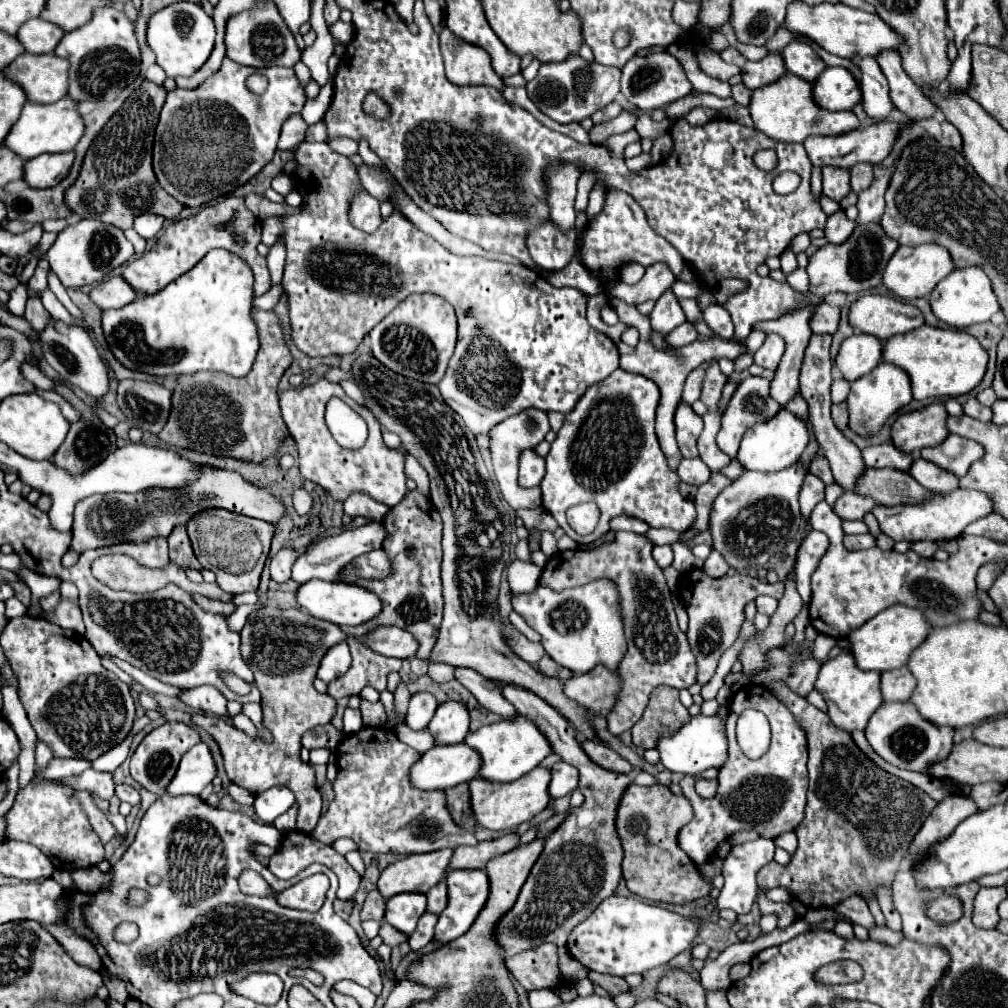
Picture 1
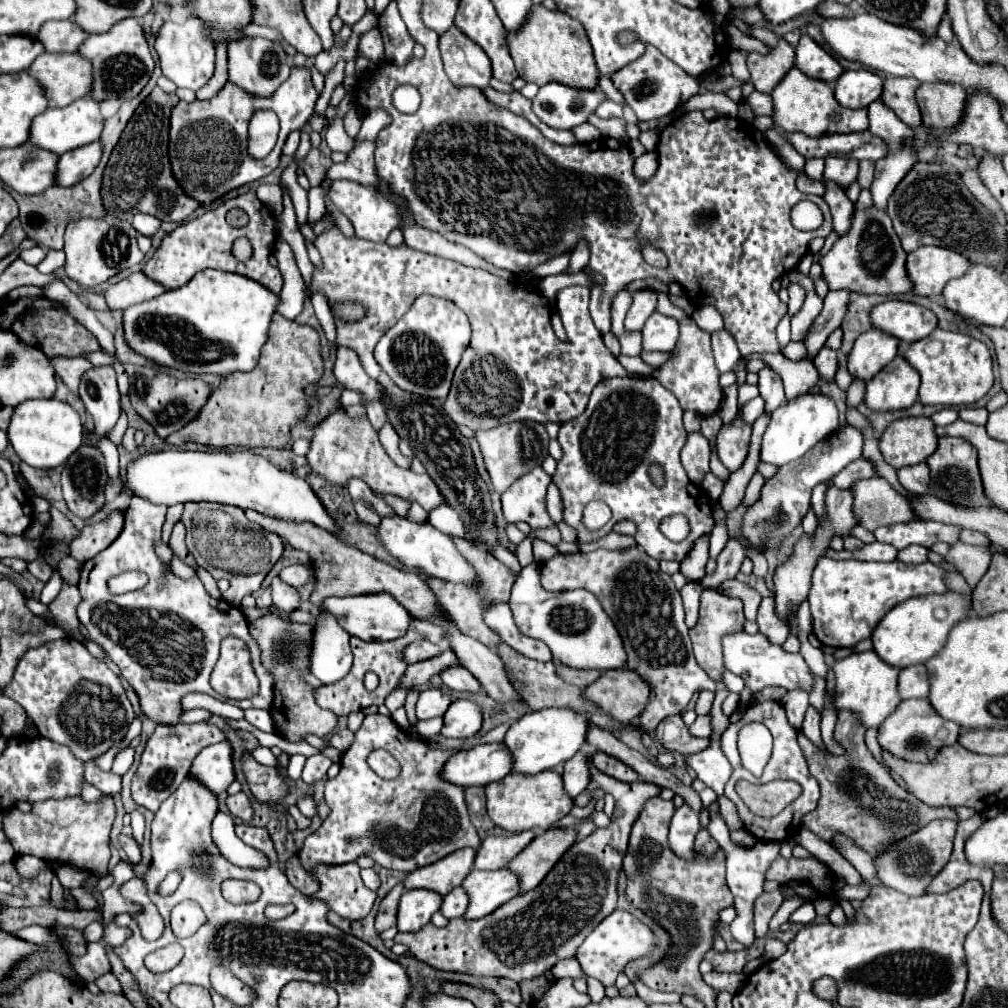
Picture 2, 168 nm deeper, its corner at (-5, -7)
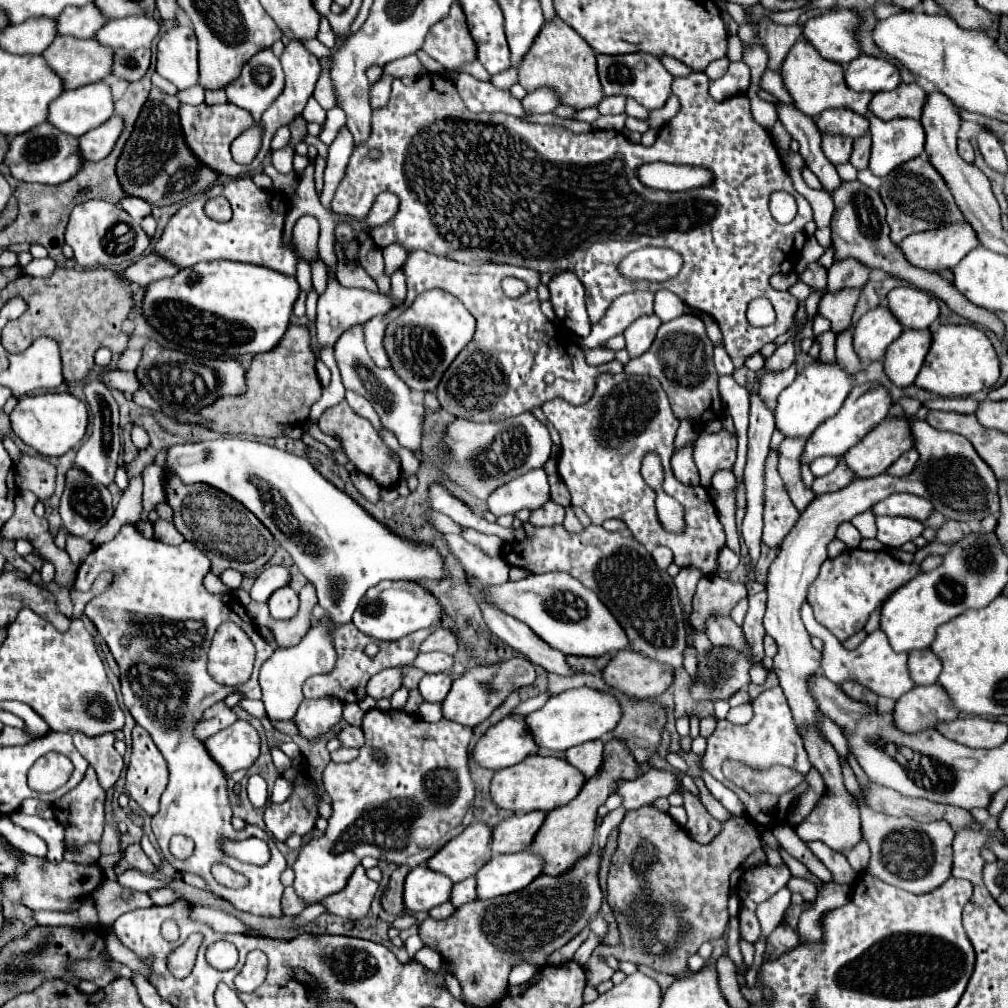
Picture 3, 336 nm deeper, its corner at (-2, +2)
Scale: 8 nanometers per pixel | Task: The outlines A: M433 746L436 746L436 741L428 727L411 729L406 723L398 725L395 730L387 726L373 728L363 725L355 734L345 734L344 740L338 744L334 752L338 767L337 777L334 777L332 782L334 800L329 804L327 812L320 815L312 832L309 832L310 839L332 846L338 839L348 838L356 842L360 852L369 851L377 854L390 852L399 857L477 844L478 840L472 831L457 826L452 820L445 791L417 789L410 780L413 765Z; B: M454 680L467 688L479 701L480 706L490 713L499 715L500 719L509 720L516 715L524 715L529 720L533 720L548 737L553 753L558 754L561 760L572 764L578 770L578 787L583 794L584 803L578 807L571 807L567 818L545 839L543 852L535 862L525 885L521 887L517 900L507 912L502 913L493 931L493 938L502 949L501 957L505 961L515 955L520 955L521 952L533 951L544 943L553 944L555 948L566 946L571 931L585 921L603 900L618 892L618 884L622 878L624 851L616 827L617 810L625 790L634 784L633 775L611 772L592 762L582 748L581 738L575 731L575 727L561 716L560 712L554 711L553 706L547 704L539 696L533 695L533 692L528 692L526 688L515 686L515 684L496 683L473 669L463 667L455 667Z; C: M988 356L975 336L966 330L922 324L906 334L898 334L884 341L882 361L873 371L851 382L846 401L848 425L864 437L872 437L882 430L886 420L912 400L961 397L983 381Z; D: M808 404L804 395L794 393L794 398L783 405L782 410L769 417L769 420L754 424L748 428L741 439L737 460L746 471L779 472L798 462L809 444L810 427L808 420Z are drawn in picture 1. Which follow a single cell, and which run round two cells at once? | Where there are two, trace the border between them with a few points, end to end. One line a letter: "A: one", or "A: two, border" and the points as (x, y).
A: two, border (395, 730), (395, 734), (402, 741), (422, 754)
B: two, border (498, 683), (500, 693), (518, 714)
C: two, border (881, 361), (898, 365), (908, 375), (911, 397), (913, 399)
D: two, border (783, 407), (795, 414), (807, 420)

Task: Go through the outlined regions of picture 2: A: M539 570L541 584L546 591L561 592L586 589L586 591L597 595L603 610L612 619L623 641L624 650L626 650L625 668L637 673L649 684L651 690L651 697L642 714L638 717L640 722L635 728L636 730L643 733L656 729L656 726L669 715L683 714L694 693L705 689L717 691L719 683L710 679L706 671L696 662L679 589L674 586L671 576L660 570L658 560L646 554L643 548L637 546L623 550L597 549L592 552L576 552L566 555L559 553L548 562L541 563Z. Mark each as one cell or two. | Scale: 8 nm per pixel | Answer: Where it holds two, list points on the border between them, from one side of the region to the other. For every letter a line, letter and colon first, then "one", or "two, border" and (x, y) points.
A: one

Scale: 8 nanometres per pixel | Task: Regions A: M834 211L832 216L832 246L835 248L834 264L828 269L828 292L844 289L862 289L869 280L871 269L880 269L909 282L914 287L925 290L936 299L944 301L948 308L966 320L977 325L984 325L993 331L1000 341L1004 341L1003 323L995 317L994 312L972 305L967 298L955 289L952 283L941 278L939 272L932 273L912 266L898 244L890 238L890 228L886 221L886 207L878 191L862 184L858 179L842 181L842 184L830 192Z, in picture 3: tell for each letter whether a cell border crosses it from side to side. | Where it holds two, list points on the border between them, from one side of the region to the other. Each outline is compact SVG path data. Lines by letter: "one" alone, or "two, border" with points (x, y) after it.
A: two, border (836, 261), (852, 256), (870, 269)

